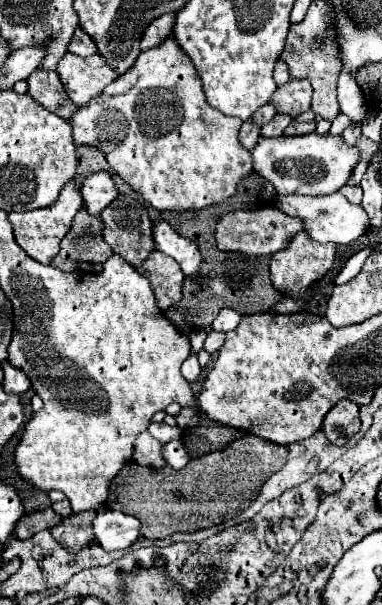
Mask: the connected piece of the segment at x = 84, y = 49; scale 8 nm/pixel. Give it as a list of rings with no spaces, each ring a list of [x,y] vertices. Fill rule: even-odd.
[[[77,27],[77,31],[73,33],[73,39],[67,47],[71,53],[75,55],[81,55],[81,57],[87,57],[87,55],[93,55],[97,53],[97,43],[93,41],[93,37],[89,37],[81,27]]]

